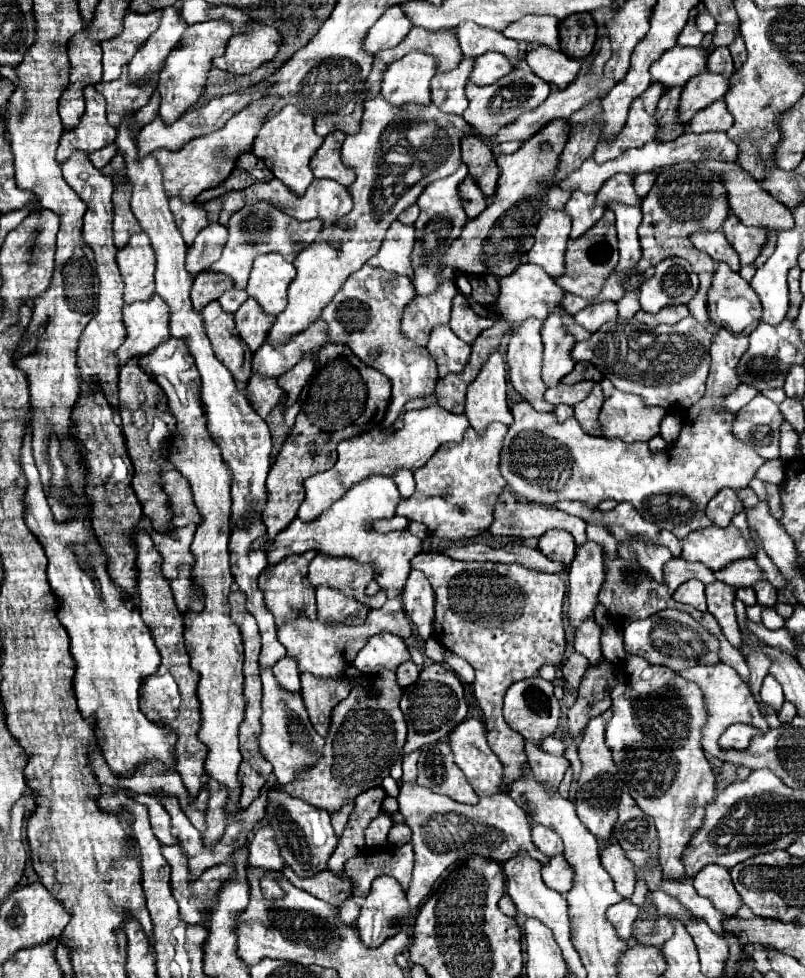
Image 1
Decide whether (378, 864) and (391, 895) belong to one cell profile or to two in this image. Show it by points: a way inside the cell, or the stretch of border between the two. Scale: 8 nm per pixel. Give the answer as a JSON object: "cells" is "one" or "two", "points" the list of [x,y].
{"cells":"two","points":[[361,899],[369,894],[373,880],[385,874],[396,878],[399,884],[401,884],[402,889],[406,891]]}

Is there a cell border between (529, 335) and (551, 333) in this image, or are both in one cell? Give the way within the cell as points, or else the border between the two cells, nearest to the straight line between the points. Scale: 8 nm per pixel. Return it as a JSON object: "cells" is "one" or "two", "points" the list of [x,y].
{"cells":"two","points":[[542,321],[542,326],[540,329],[541,338],[544,344],[544,352],[542,355],[542,381],[545,382],[545,384],[548,387]]}

